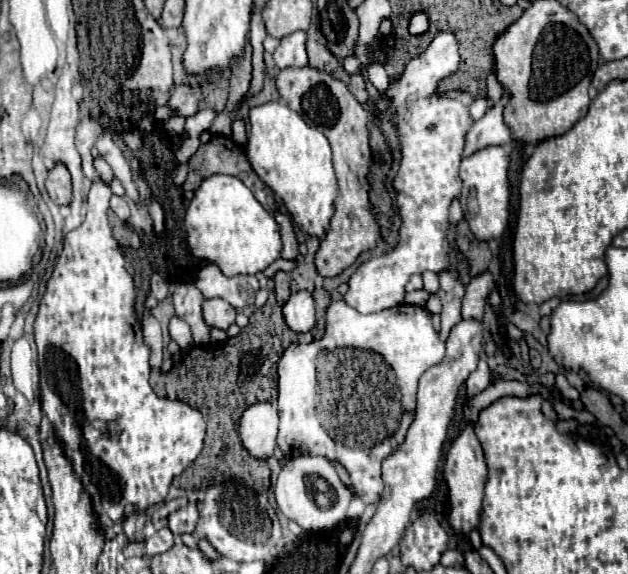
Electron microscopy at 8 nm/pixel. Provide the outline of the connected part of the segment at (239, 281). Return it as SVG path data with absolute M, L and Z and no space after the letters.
M207 265L199 271L197 289L203 293L205 299L225 299L237 311L251 307L255 295L259 291L259 281L253 275L235 275L227 277L215 265Z

